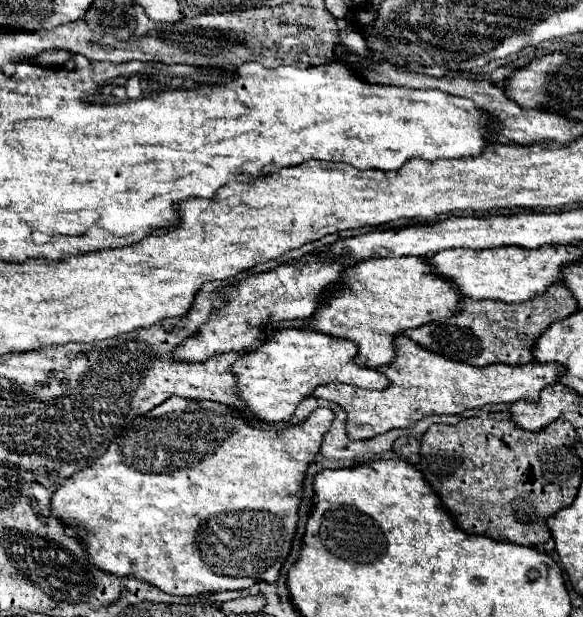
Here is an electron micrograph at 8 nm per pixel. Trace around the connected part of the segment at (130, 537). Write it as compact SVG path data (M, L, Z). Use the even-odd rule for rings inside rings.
M170 397L162 405L154 407L146 415L136 417L118 437L118 441L110 443L106 449L106 463L94 463L88 469L82 469L74 477L66 479L66 485L60 485L56 493L52 495L50 513L60 519L62 523L76 527L78 535L82 537L82 543L86 543L86 555L88 561L96 567L100 567L106 573L114 573L118 577L136 577L142 579L154 587L158 587L164 593L170 595L200 595L200 593L218 593L218 591L230 591L230 589L246 589L254 585L256 581L268 581L274 583L278 579L280 567L290 553L294 529L298 523L298 503L302 497L302 479L316 457L322 435L328 431L330 421L334 419L334 413L330 409L316 409L304 423L286 427L286 429L254 429L250 427L232 407L212 403L212 401L188 401L182 397Z

